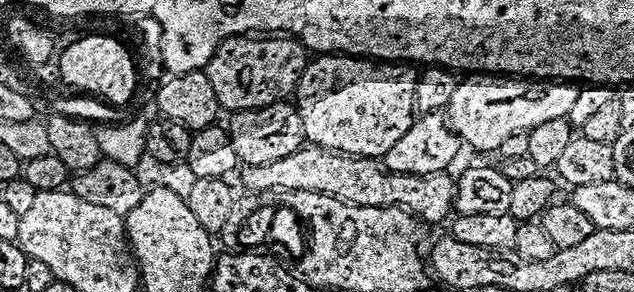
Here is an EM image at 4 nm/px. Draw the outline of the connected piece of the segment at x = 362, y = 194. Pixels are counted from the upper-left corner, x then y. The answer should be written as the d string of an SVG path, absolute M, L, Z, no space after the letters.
M305 145L290 153L290 157L282 157L282 161L270 161L270 165L254 165L244 167L245 192L260 193L256 191L309 191L322 193L326 197L334 197L338 201L346 201L350 205L359 207L402 207L411 211L417 220L428 223L440 223L453 214L456 201L456 184L453 176L448 173L438 175L395 175L384 170L376 159L366 159L362 155L342 155L336 151L327 151L324 147Z

